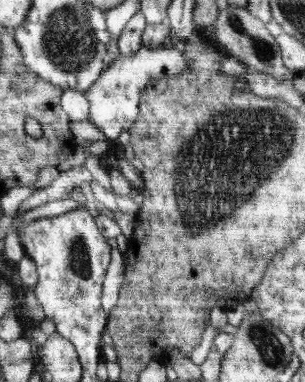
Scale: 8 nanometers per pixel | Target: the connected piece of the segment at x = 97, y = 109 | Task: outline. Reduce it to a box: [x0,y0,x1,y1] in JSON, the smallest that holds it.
[86,46,188,141]

